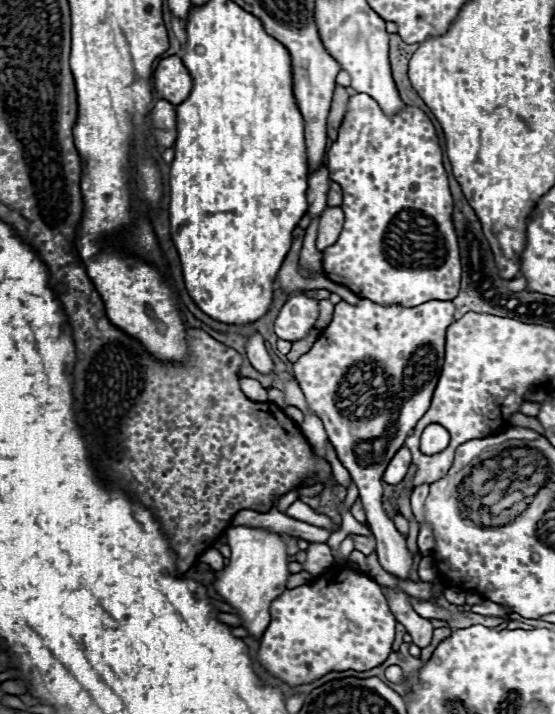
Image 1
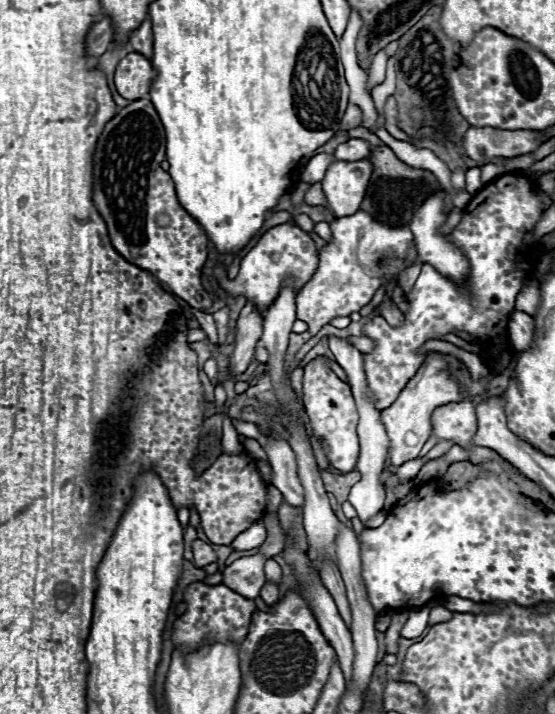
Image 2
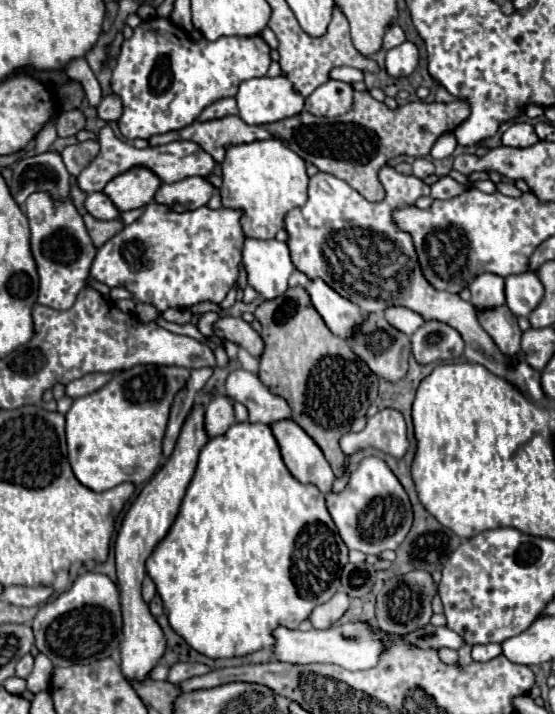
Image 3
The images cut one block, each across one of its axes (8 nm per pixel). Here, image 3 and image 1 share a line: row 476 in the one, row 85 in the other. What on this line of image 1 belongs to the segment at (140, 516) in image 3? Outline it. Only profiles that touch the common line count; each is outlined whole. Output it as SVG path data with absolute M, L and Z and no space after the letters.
M176 56L162 58L154 70L154 92L158 92L162 100L178 106L188 98L190 90L192 78L184 68L182 60Z

